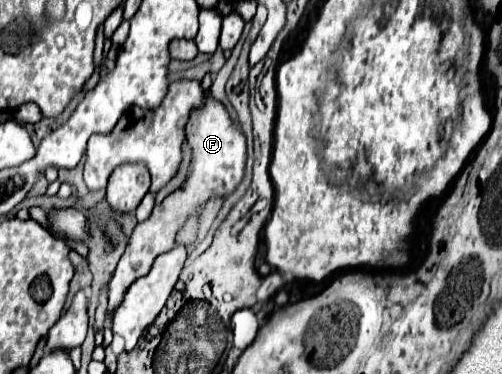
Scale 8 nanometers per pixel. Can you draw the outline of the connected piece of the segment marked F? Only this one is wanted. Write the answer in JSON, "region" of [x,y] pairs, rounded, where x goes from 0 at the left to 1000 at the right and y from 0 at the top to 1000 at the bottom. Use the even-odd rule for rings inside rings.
{"region":[[[408,249],[408,270],[396,291],[388,291],[369,337],[371,380],[380,393],[380,436],[376,463],[365,489],[365,500],[337,516],[317,548],[309,548],[301,580],[285,596],[273,596],[273,607],[261,623],[257,655],[217,751],[217,848],[221,832],[237,816],[249,773],[261,762],[269,741],[285,741],[305,698],[349,660],[349,634],[361,618],[361,607],[373,596],[373,586],[412,548],[428,527],[456,527],[472,495],[480,489],[488,468],[488,436],[492,436],[492,372],[480,350],[480,334],[472,318],[460,318],[452,286],[432,270],[420,249]]]}

